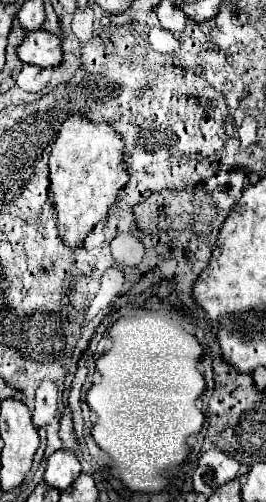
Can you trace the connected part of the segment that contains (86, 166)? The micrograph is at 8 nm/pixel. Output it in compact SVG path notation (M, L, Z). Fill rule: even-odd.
M71 115L53 143L49 155L49 199L57 211L57 229L63 245L77 249L93 227L107 217L117 191L127 183L123 165L123 141L107 123L91 123L83 115Z

